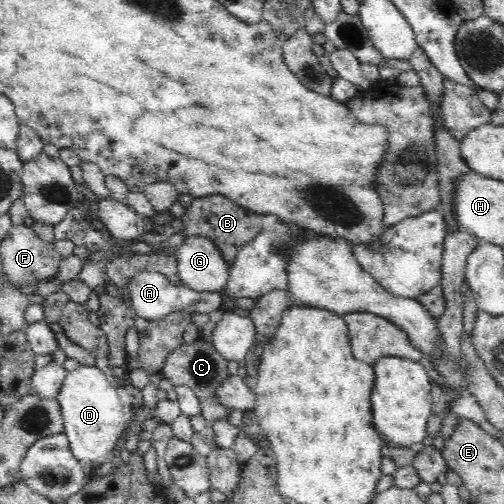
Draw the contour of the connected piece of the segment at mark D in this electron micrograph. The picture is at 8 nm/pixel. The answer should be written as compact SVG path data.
M81 365L77 370L68 372L57 398L62 415L64 416L65 430L63 434L66 434L72 453L74 453L74 456L78 460L87 460L101 464L104 458L113 452L118 440L124 435L128 426L126 416L123 412L124 407L120 401L117 388L112 388L108 380L106 380L104 373L96 366Z

